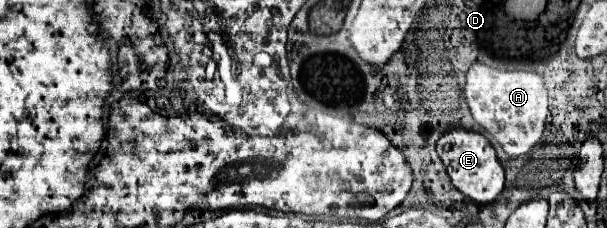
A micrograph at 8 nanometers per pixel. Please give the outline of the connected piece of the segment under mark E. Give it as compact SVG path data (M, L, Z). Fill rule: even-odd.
M455 128L455 130L447 132L443 136L443 140L437 142L437 152L447 168L447 174L451 178L453 186L463 196L467 196L469 200L473 200L479 206L491 204L499 198L499 194L503 192L503 186L505 186L503 166L499 164L495 150L485 136L481 136L477 132L463 130L463 128Z

